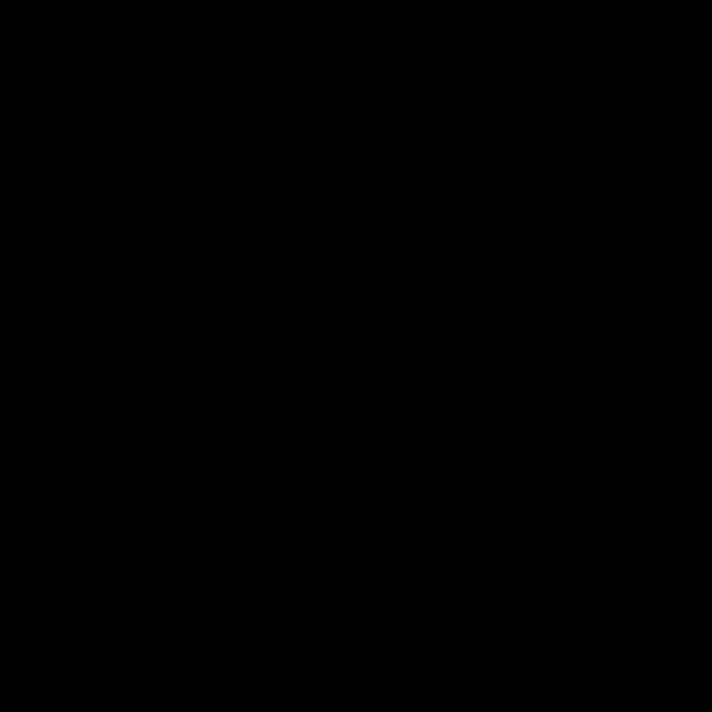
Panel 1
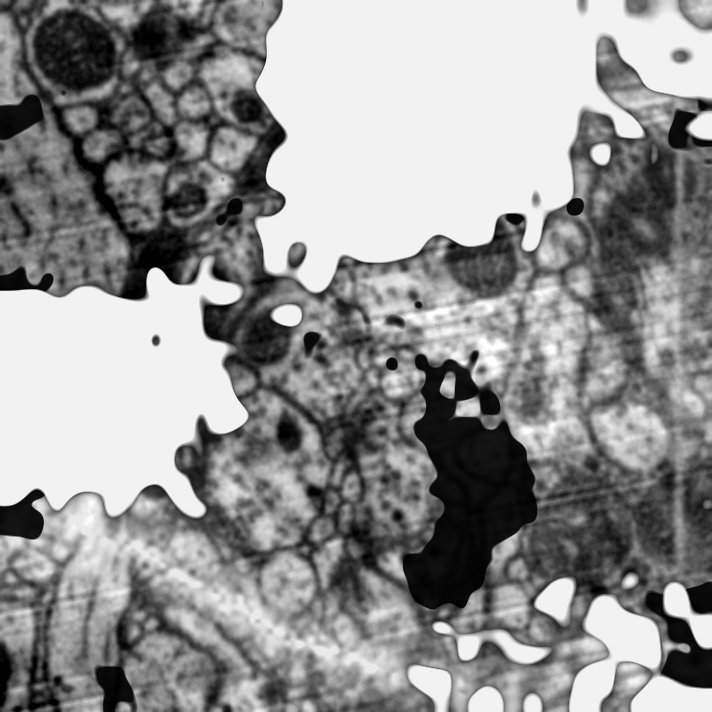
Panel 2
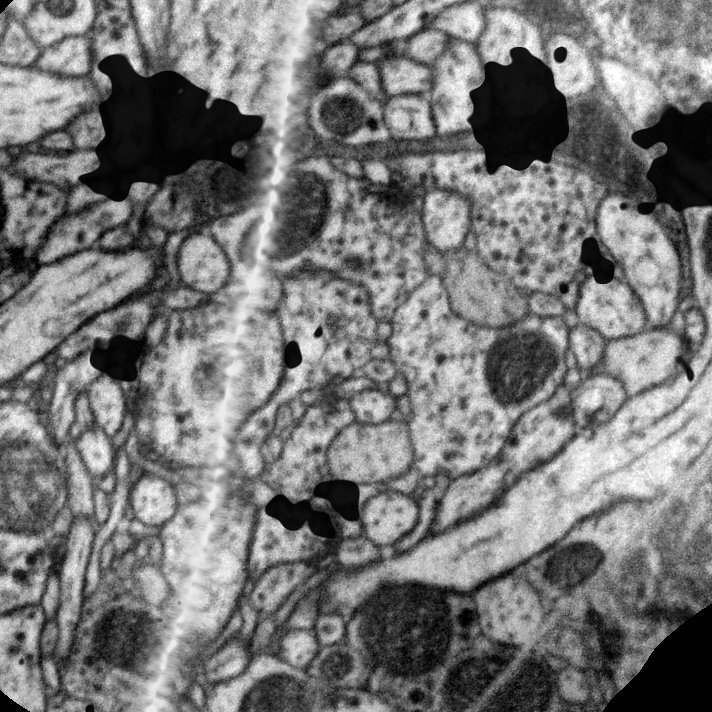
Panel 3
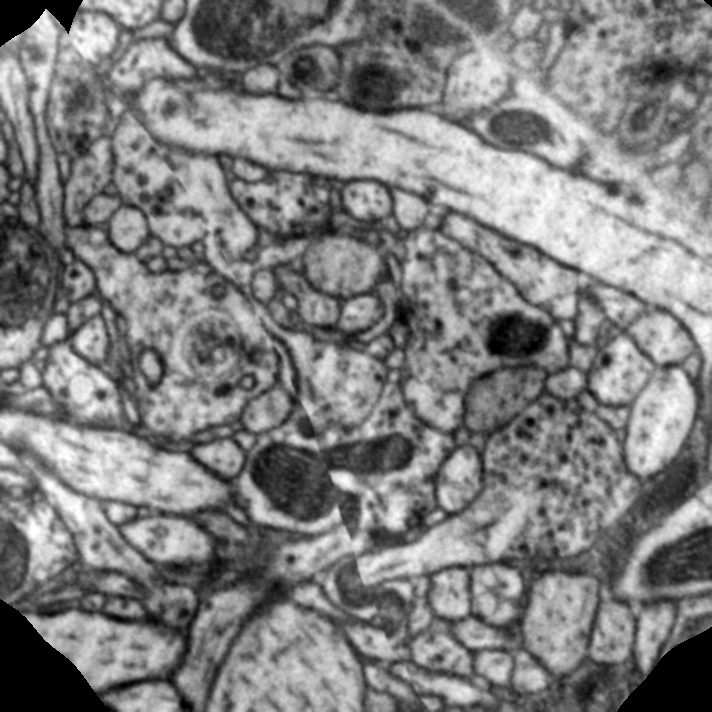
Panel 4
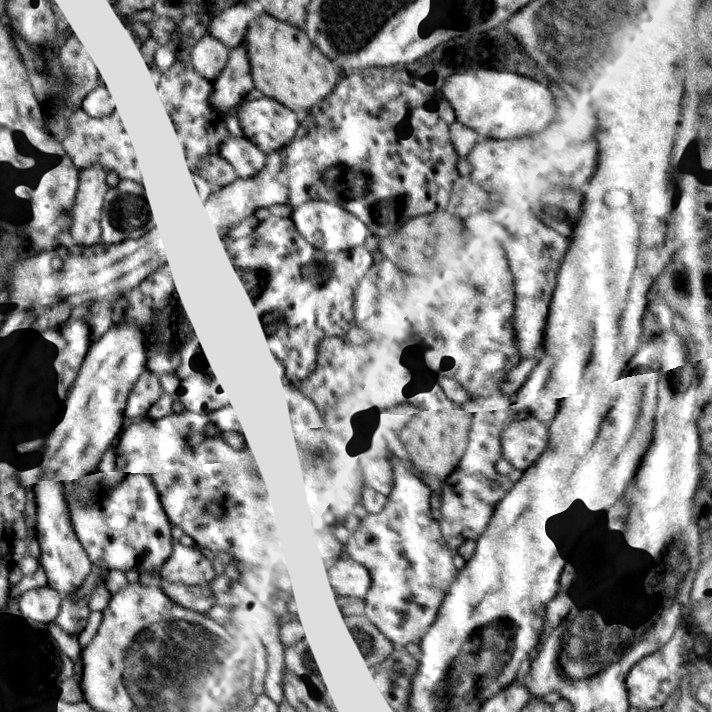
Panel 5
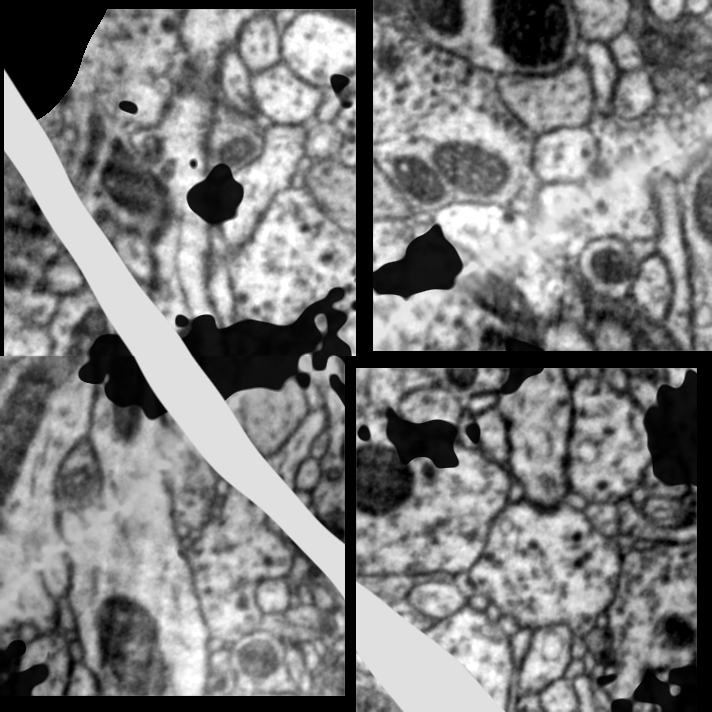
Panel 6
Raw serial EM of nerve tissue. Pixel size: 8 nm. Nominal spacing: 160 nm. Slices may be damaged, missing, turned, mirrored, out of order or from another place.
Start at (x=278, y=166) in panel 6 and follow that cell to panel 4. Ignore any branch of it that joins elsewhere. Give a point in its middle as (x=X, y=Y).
(x=548, y=283)

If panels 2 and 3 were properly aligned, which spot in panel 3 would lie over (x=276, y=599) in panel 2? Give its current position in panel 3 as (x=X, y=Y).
(x=137, y=496)

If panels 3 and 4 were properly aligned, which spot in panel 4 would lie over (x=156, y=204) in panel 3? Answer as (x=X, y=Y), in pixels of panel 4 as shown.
(x=173, y=528)

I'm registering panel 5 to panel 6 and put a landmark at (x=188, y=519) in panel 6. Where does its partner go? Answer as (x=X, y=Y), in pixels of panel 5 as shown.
(x=453, y=533)

